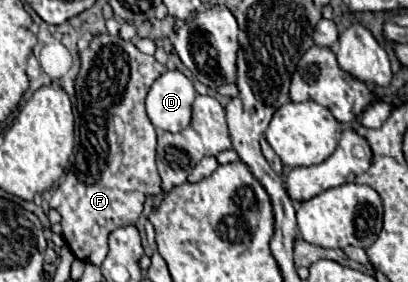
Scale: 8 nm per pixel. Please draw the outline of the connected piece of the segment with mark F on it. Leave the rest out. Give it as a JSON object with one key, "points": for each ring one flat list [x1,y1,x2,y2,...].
{"points":[[98,34,86,50,80,52,82,68,76,78,76,98,80,112,80,150,74,166,64,176,62,184,50,196,50,208,62,216,62,236,72,254,94,266,100,266,108,254,108,234,118,226,128,226,142,214,148,196,162,194,162,180,156,170,156,132,144,110,144,98,152,82,166,70,154,56,142,54,132,42,120,36]]}

